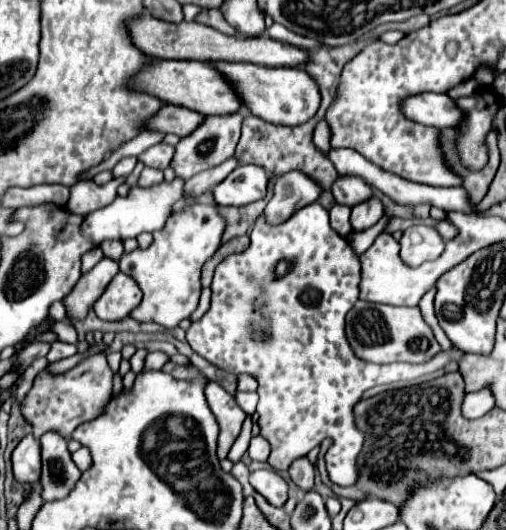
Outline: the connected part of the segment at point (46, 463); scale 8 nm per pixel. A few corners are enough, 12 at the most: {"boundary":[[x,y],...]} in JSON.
{"boundary":[[41,436],[41,498],[65,498],[81,476],[67,440]]}

